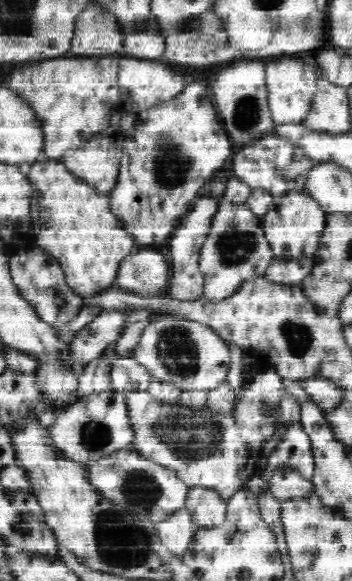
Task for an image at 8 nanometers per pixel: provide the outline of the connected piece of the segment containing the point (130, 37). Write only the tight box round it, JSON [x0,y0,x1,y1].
[121,29,166,59]

